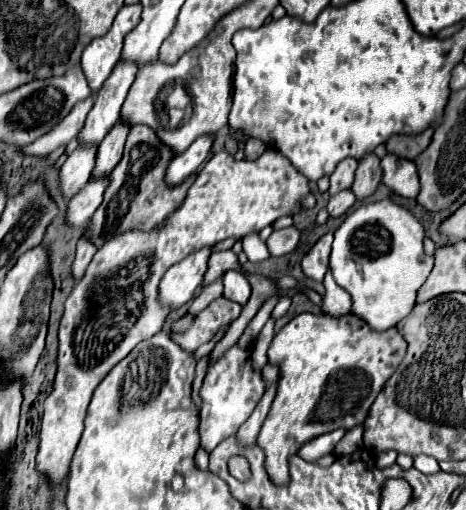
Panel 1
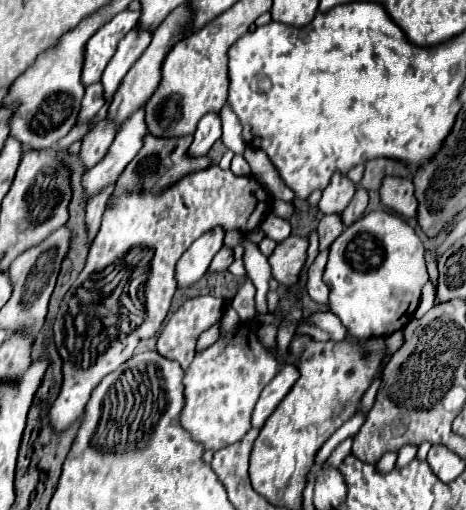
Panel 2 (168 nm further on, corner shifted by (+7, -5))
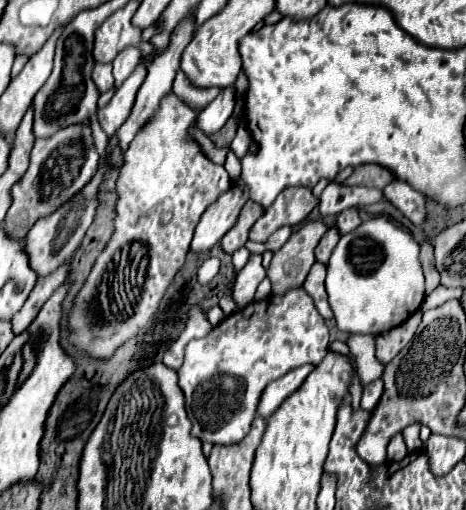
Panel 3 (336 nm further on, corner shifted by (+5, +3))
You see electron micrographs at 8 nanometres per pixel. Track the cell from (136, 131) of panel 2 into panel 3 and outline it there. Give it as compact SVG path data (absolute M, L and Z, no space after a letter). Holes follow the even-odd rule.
M191 17L191 19L185 19L185 21L179 25L179 29L175 31L175 35L171 37L171 45L167 47L167 51L163 51L163 53L147 67L147 77L145 77L145 81L143 81L143 85L141 85L141 89L139 89L139 93L137 93L133 111L131 111L131 115L127 117L127 123L123 123L123 125L117 129L117 133L115 133L117 139L119 139L119 147L121 147L123 151L131 145L131 141L135 139L135 135L137 135L137 133L149 123L149 119L157 113L163 95L167 97L167 95L171 93L171 89L173 89L173 79L175 79L175 75L177 75L177 69L179 69L181 53L183 53L183 49L187 47L187 43L191 41L193 29L195 29L195 19L193 19L193 17Z

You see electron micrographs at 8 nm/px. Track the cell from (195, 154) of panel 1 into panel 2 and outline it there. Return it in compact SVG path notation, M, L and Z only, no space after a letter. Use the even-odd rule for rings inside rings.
M207 113L195 131L195 139L189 147L189 155L191 157L199 157L199 155L207 155L207 151L211 149L211 145L221 137L221 117L219 113Z

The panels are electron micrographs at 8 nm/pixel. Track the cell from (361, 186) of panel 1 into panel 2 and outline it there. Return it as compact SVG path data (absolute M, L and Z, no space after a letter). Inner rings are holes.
M361 187L357 189L357 193L355 193L355 197L353 197L353 201L349 203L349 207L341 213L341 221L345 223L345 227L349 227L349 225L353 225L363 213L365 213L365 207L367 207L367 191L363 191Z

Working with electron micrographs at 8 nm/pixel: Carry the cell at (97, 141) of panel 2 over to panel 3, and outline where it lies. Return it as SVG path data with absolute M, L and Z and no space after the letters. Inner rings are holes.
M139 65L131 75L129 79L115 91L113 99L103 107L99 109L99 123L103 127L103 131L111 137L119 125L127 119L127 115L131 113L131 107L133 107L133 101L135 101L135 95L137 95L137 89L141 87L143 79L145 79L145 67Z

